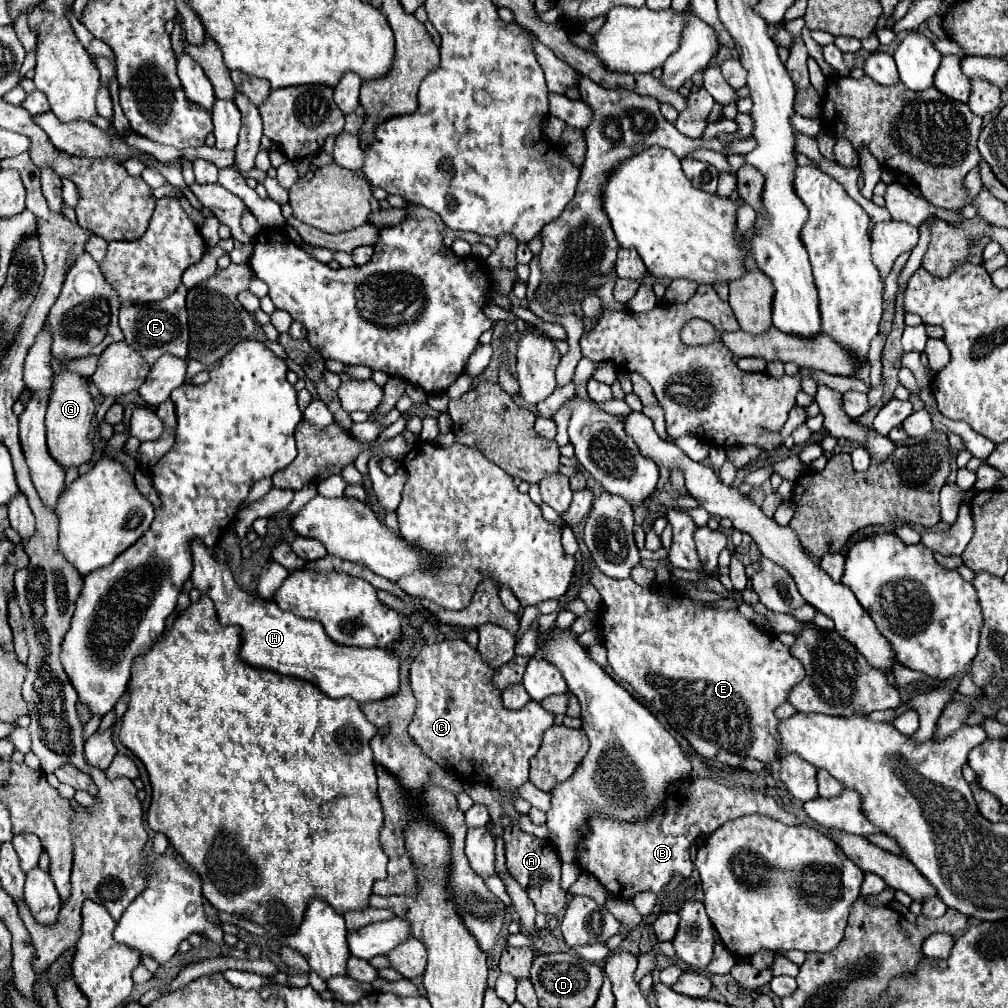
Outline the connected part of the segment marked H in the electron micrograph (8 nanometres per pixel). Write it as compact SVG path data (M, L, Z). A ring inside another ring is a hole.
M200 539L192 541L192 561L194 561L194 571L192 571L192 585L194 589L200 591L200 595L206 595L214 601L218 619L222 625L236 625L240 629L242 645L240 645L240 659L248 663L250 667L260 667L260 669L270 669L280 675L292 675L304 681L310 681L316 685L320 691L324 691L328 697L352 697L358 703L370 703L370 701L380 701L396 693L400 685L400 671L398 671L398 657L394 657L386 649L360 649L360 647L342 647L342 645L332 645L328 637L324 637L324 627L318 621L304 621L296 617L294 613L282 611L272 599L262 599L258 595L252 595L244 589L238 587L234 581L234 575L230 573L228 565L218 561L214 555L214 549L208 549Z

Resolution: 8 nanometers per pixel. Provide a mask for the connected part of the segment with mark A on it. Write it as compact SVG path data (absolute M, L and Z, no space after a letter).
M518 825L504 827L502 837L506 843L506 867L510 875L526 889L538 913L558 915L566 905L566 893L560 889L560 865L562 863L556 853L556 847L548 839L538 839L530 833L524 833Z

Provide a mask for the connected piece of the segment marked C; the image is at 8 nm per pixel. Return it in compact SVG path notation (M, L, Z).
M444 639L432 645L424 645L412 659L410 667L410 687L416 697L416 711L412 723L408 725L408 735L422 749L424 755L428 755L440 767L448 769L462 783L480 781L496 789L500 793L504 815L516 821L518 817L522 817L522 813L514 807L514 801L518 799L516 791L522 783L528 781L528 761L536 755L544 731L554 725L554 715L542 709L538 701L530 701L518 711L508 711L502 705L500 691L492 683L494 673L496 671L492 671L492 667L482 661L478 649L470 647L464 639Z

